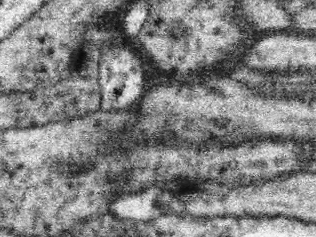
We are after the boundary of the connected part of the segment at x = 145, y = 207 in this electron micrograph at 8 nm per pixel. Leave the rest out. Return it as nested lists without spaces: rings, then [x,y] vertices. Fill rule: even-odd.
[[[153,185],[129,193],[115,193],[109,205],[109,212],[117,215],[119,218],[129,219],[131,221],[150,221],[161,216],[161,208],[153,208],[155,204],[155,194],[151,190],[157,190],[159,185]]]

